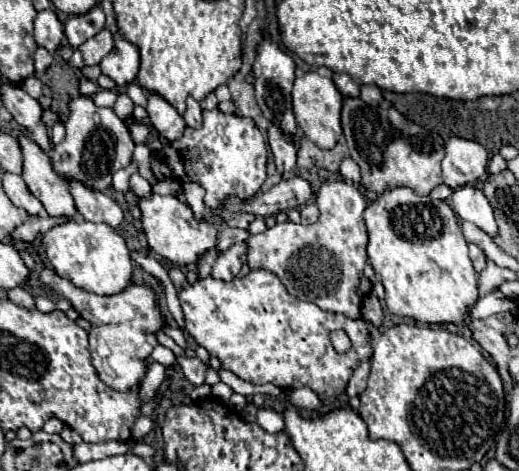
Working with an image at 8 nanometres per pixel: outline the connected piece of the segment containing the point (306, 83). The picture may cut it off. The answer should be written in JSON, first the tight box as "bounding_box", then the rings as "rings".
{"bounding_box":[293,71,343,149],"rings":[[[309,71],[303,77],[295,79],[295,87],[293,87],[295,121],[303,129],[305,137],[309,137],[319,149],[333,149],[337,139],[343,135],[343,131],[341,131],[341,105],[343,105],[343,97],[339,95],[335,83],[329,77],[323,77],[315,71]]]}

